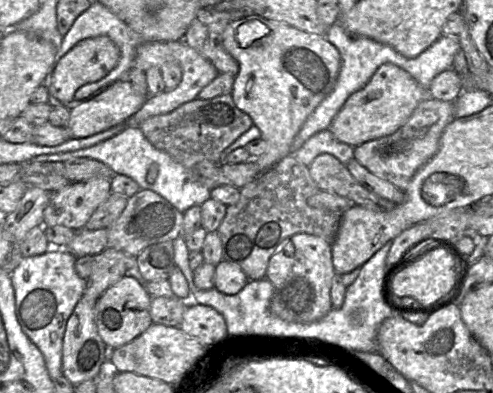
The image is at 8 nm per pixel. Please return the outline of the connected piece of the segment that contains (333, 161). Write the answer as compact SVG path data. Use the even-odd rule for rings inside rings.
M328 153L319 154L309 165L309 173L320 190L352 200L355 205L387 212L396 204L363 187L349 172L347 166Z

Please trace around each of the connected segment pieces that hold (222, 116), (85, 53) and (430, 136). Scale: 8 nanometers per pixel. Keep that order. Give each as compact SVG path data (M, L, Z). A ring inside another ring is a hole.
M224 94L188 101L168 113L144 120L139 128L155 148L185 166L194 166L203 160L220 163L222 152L252 125L251 117L235 105L231 94Z
M97 36L79 41L57 63L51 85L48 88L49 103L68 104L74 99L75 92L82 86L99 81L113 70L120 59L120 50L108 36Z
M427 97L414 110L407 122L393 134L368 141L354 148L354 158L374 175L387 180L401 191L406 191L414 174L437 152L445 127L455 119L454 102Z

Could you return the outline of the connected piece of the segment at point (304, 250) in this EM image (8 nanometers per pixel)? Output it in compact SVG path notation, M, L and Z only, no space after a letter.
M296 233L284 240L271 256L266 277L273 285L270 311L288 322L311 323L331 309L330 291L336 271L332 262L332 245L321 237Z

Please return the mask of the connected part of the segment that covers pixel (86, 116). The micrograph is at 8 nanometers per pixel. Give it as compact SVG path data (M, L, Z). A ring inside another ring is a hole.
M118 80L97 97L81 102L70 110L68 130L71 138L86 138L126 121L145 103L147 97L135 91L129 81Z

